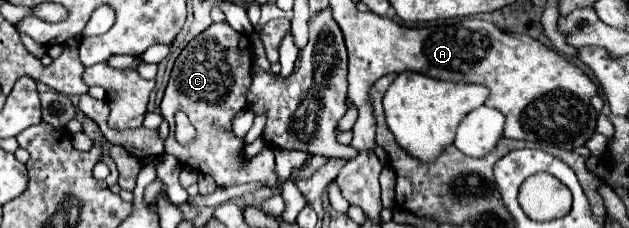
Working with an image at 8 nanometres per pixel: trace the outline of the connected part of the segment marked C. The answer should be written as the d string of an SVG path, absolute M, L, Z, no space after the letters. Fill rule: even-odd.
M212 24L192 42L188 42L188 46L176 58L168 88L160 104L162 116L170 124L170 134L166 138L166 154L176 156L182 166L194 168L200 174L210 174L218 186L236 186L256 180L262 180L268 186L278 184L272 148L264 148L254 158L246 158L244 138L238 138L232 132L234 116L246 108L246 92L252 80L250 66L250 38L246 34L236 32L228 24ZM176 112L184 112L196 128L196 140L190 146L180 146L174 138Z

